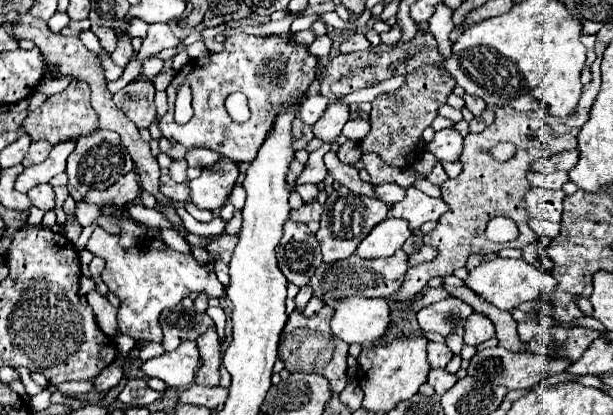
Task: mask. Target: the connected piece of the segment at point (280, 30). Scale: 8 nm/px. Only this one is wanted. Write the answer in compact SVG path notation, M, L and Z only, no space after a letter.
M287 16L282 20L270 21L258 27L246 26L242 28L242 31L246 34L259 37L263 37L265 35L268 36L271 34L286 35L289 36L291 40L294 40L293 33L290 30L290 25L295 18L296 17Z

